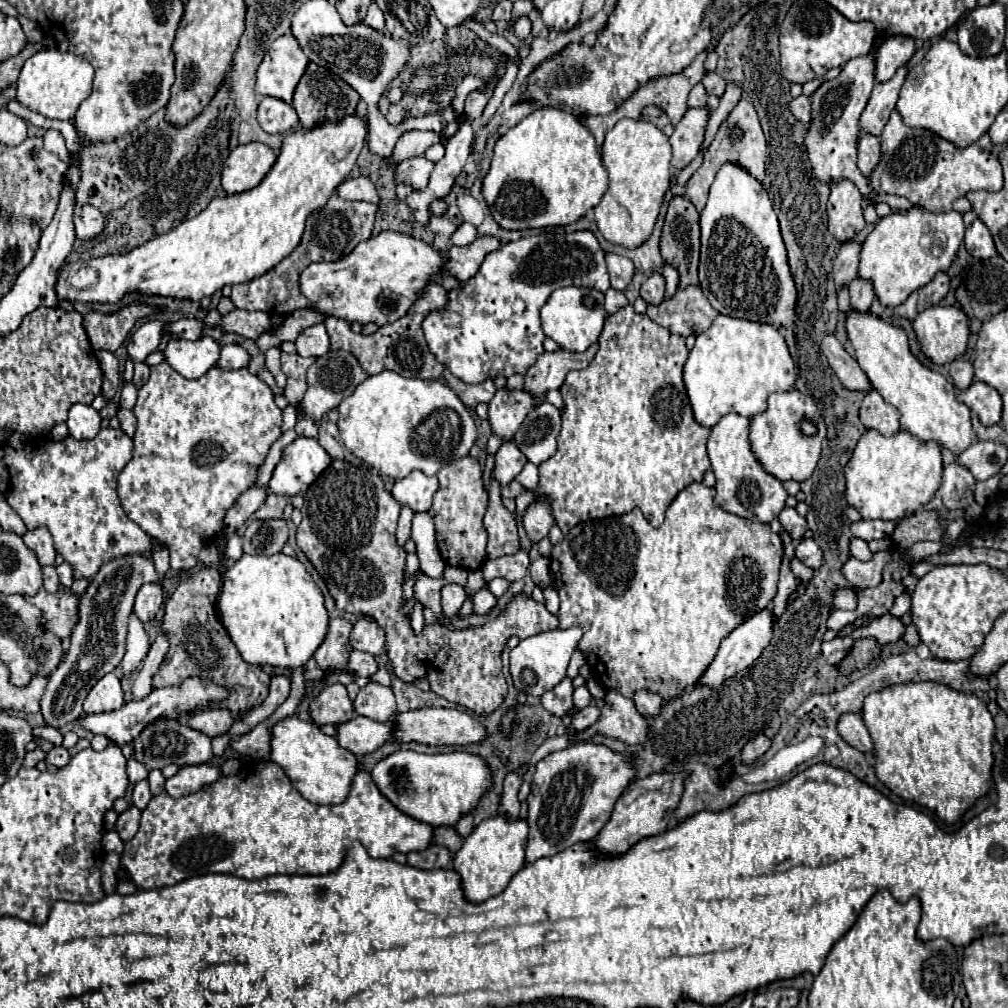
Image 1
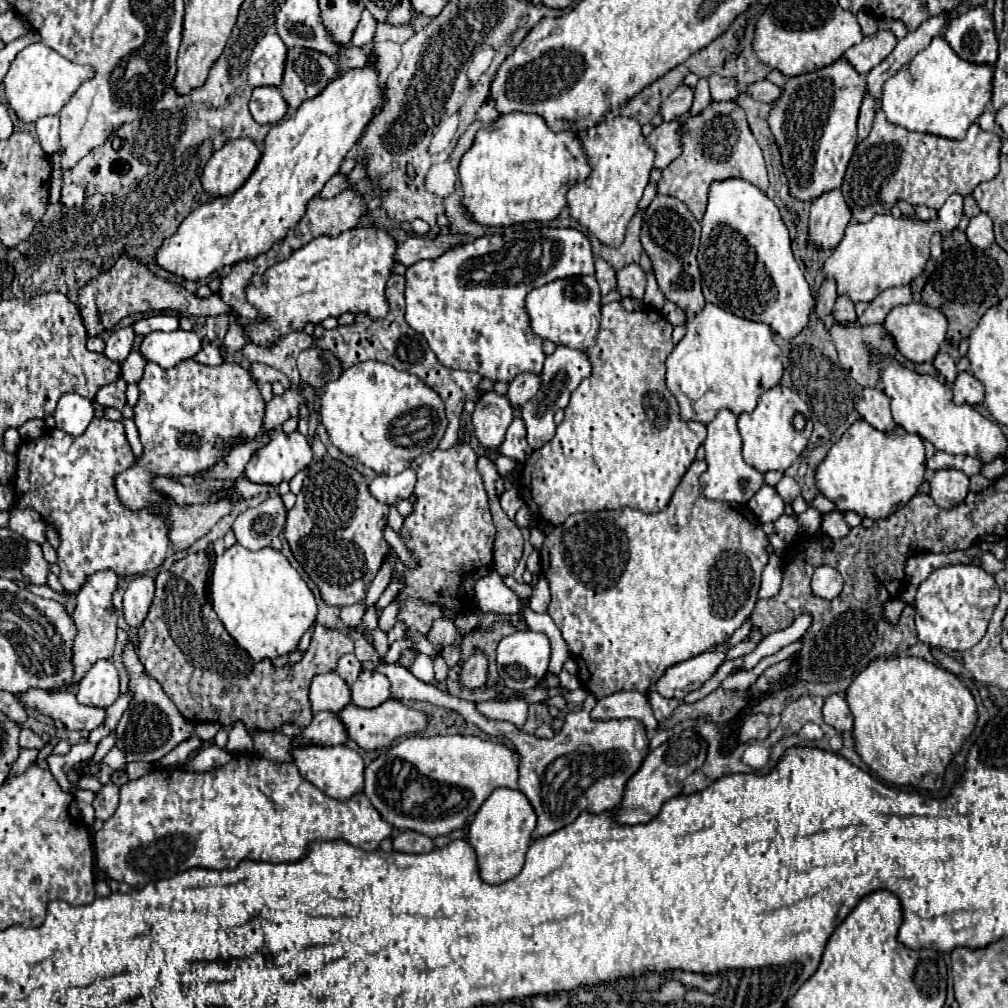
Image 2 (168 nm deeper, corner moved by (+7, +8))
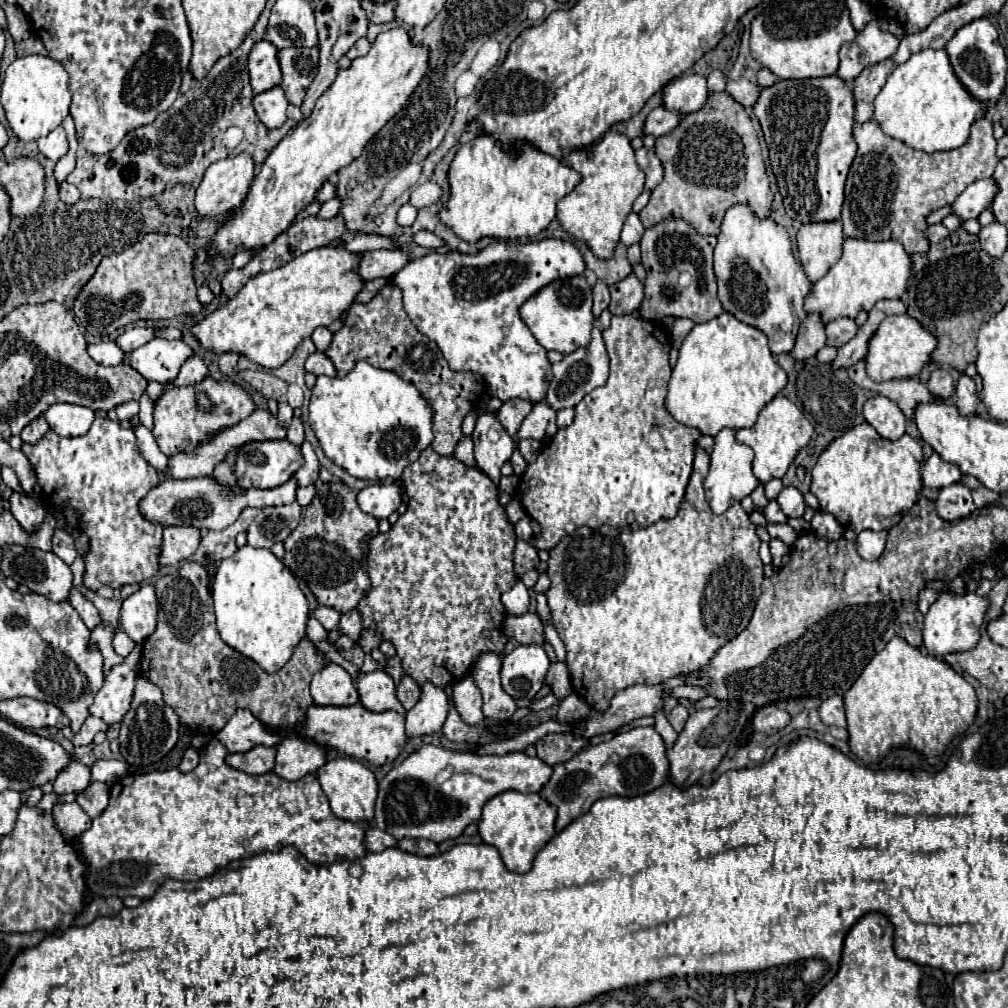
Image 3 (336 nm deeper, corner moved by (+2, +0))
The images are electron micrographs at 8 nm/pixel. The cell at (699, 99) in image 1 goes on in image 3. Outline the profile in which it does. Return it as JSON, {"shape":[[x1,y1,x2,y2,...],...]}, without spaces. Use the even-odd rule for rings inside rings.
{"shape":[[659,106,659,108,651,110,649,116,645,118,643,134,651,134,651,136,659,138,659,136,669,134,677,124,679,124,679,114,669,112,669,110,665,110,663,106]]}

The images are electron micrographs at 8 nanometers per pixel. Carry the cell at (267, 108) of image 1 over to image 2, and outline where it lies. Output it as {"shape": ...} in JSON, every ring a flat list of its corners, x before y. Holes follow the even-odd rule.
{"shape":[[262,86,254,88,250,98,250,114,260,124,276,124,284,118,288,110,286,100,280,96,278,88]]}

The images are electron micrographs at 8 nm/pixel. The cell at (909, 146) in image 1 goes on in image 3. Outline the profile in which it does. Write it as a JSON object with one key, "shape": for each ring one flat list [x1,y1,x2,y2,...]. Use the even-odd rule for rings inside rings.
{"shape":[[979,118,973,122,969,140,949,152,933,152,925,154,915,148,905,146,899,140,893,140,891,136,885,136,875,120,867,120,865,124,855,124,853,138,857,142,857,156,849,168,847,184,845,184,845,202,841,212,841,224,843,234,847,238,857,240,897,240,907,254,923,254,929,250,929,240,925,238,927,230,927,216,935,210,939,210,945,204,953,204,957,196,975,180,991,178,997,166,997,154,995,154,995,138,993,138,993,124,985,118]]}

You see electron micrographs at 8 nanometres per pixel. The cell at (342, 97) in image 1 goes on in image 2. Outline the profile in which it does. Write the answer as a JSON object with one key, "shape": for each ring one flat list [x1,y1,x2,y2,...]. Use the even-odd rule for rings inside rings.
{"shape":[[290,48,280,92,288,106,296,110,302,102,322,94,336,76,338,66,332,58,306,48]]}

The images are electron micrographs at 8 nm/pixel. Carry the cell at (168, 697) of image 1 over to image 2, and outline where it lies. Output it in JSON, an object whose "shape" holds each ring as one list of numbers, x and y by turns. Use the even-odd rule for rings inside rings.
{"shape":[[28,690,20,694,20,700,46,716,60,720,68,730,94,730,106,720,104,708,80,704,70,690]]}

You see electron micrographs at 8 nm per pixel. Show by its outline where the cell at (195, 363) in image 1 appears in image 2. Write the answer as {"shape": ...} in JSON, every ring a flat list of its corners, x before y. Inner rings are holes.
{"shape":[[150,332,142,344,140,350,146,360,156,362,162,368,174,368,182,360,194,358,202,350,202,342,196,336,196,332]]}

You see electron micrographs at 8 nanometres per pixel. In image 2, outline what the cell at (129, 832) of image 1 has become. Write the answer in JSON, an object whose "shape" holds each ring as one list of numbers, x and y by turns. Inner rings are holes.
{"shape":[[104,784,104,788,94,798,96,818,100,818,100,820,112,818,118,808,118,802,120,802,120,788,114,784]]}

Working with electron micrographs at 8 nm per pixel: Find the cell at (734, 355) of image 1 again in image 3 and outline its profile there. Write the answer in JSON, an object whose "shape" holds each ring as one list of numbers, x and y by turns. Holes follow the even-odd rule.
{"shape":[[723,312,709,322,695,324,693,330,685,336,683,346,679,348,679,360,673,366,673,374,667,386,665,408,677,422,697,428,701,434,717,436,721,428,751,428,757,422,759,410,767,402,771,402,785,388,785,384,787,374,771,354,767,346,767,336,761,330,737,320,733,314]]}

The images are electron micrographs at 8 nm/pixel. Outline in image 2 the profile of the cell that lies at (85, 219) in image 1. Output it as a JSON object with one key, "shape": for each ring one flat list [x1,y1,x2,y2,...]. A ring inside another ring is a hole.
{"shape":[[64,184,62,186,62,198,60,202,68,208,82,208,84,206,84,200,86,200,86,194,84,190,78,186,78,184]]}

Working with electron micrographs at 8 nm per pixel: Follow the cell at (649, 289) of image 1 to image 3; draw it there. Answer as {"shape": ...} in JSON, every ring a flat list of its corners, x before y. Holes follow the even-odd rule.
{"shape":[[629,274,621,282,609,286,609,292,611,292,609,312,613,316,633,314,635,310,639,310,641,300,643,300,643,284,637,280,635,274]]}

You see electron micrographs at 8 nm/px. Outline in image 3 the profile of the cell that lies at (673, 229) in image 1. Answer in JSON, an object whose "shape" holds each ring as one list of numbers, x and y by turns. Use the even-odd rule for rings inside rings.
{"shape":[[667,220,645,230,641,238,641,264,647,270,645,298,639,308,645,320,657,322,665,316,689,318,695,324,707,322,723,314,717,304,717,278,713,274,715,236,701,236,691,224,683,220]]}

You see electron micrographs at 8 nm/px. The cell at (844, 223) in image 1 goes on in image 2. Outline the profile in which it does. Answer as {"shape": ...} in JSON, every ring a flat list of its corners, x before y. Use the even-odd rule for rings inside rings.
{"shape":[[830,190,812,200,810,236,818,248,836,248,852,218,842,190]]}

